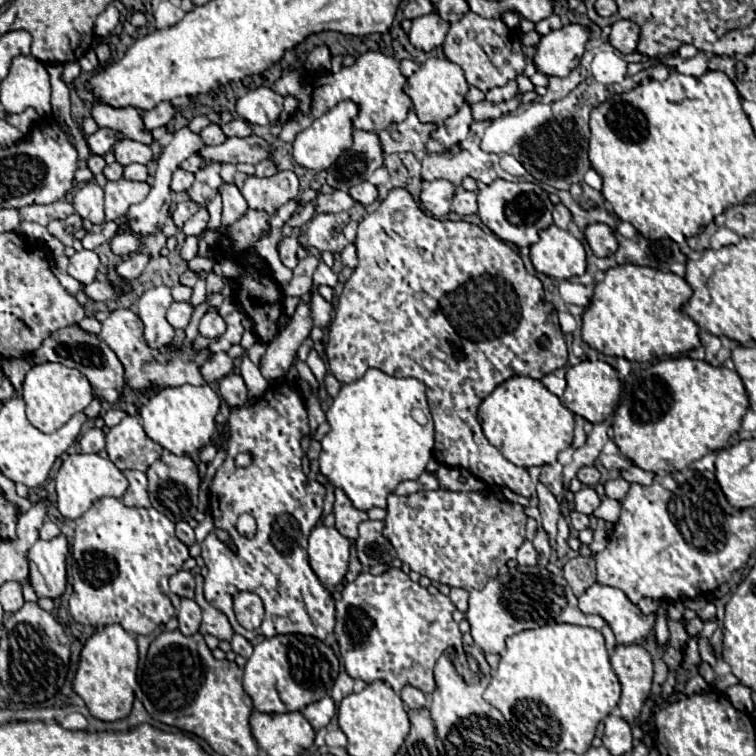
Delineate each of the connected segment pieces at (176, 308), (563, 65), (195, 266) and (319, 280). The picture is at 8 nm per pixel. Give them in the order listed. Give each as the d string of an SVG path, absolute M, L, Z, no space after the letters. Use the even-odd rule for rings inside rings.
M173 302L167 310L167 322L175 330L179 330L179 328L185 328L189 324L191 314L193 314L193 308L187 302Z
M567 24L541 36L535 52L537 70L547 76L567 76L581 60L591 30L581 24Z
M196 255L192 260L188 261L187 264L191 271L200 273L201 271L213 271L215 262L215 258L203 258L199 255Z
M321 262L313 274L313 290L311 292L317 292L317 286L321 286L321 284L327 284L331 288L335 288L335 284L337 284L337 274L329 266L325 266L325 262Z

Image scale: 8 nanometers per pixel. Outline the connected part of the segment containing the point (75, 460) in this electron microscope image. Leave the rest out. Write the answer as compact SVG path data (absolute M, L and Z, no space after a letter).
M69 454L63 460L63 464L55 476L57 510L61 512L63 518L75 520L83 512L87 512L91 508L91 504L99 498L105 498L105 496L121 498L125 494L127 486L129 486L129 482L125 480L123 472L111 460L105 460L99 454Z

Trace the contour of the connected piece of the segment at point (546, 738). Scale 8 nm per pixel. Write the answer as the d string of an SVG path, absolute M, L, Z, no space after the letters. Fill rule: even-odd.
M547 624L509 636L507 648L499 660L497 676L483 694L483 698L503 714L515 732L557 754L563 750L573 750L575 754L587 752L595 738L597 724L617 706L619 696L621 684L609 664L601 632L575 624Z

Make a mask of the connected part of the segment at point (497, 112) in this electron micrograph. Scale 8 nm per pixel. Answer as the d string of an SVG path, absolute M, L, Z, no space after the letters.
M513 98L509 102L501 102L501 104L493 104L493 102L477 102L477 104L471 104L471 114L473 114L473 120L479 122L479 120L493 120L493 118L499 118L507 112L513 112L515 108L519 106L519 98Z

